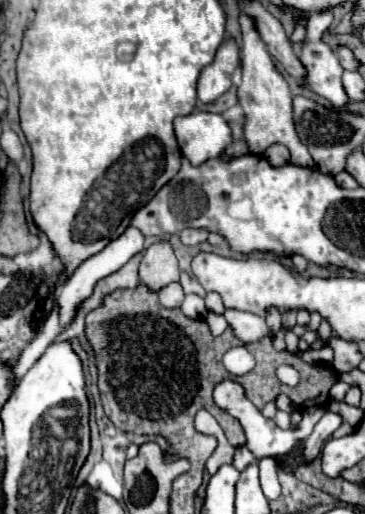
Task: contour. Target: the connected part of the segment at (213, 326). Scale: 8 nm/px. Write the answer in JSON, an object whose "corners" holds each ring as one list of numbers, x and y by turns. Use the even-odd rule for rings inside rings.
{"corners":[[208,312,206,314,206,322,208,322,208,326,210,326,210,330,212,330,214,336,220,336,228,328,228,322,224,320,224,316,216,314,216,312]]}

